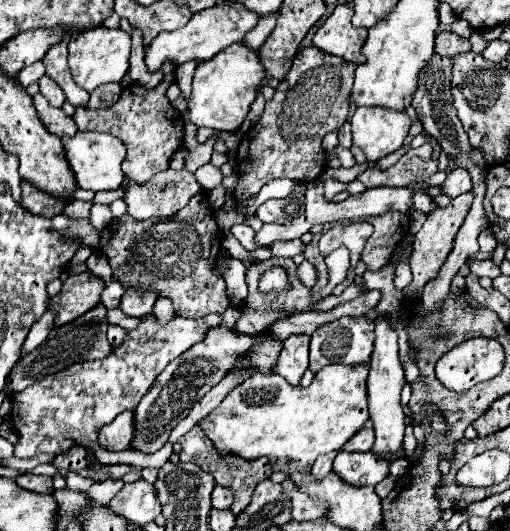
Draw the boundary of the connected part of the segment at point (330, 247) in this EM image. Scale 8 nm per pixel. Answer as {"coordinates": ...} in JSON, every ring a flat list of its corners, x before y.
{"coordinates":[[351,222,351,224,335,224,331,230,327,230,321,236,318,247,323,257,328,256,339,246,347,246,349,252,351,252,349,274,339,286,333,288,333,296,341,296,341,292,349,284,353,284,353,280,355,280,355,266,357,266,357,262,361,258,363,246,365,246,367,238,371,236,371,232,373,232,373,228,371,228,369,222]]}

